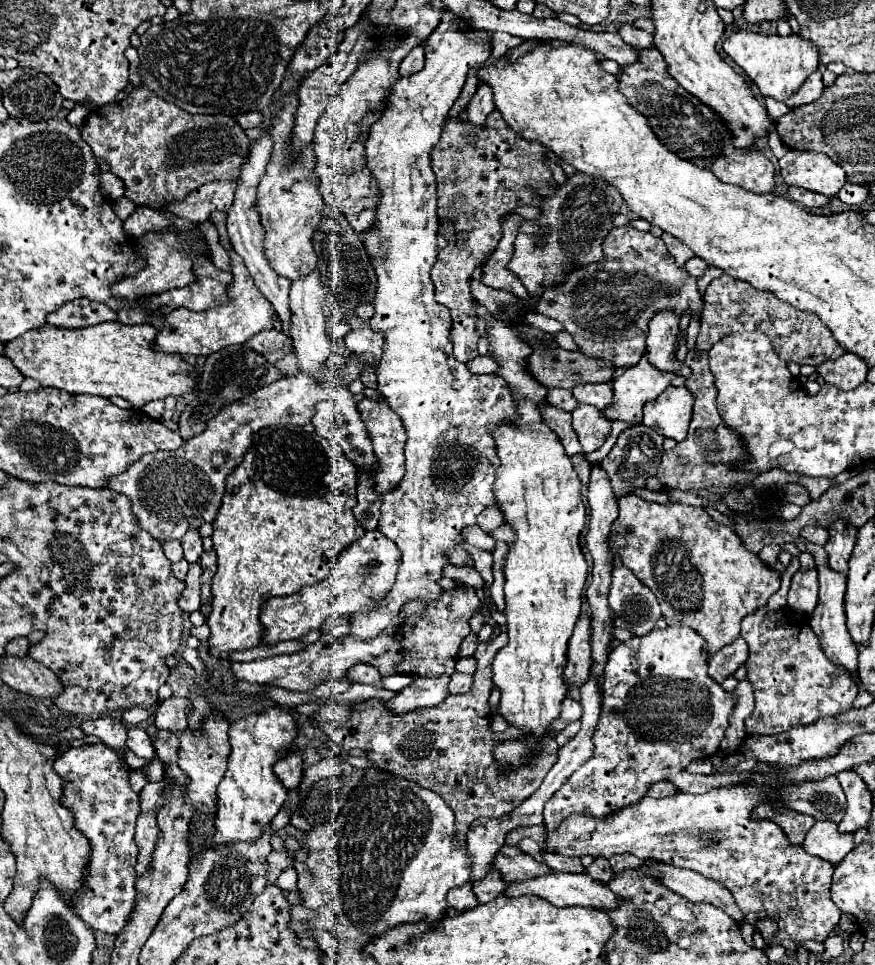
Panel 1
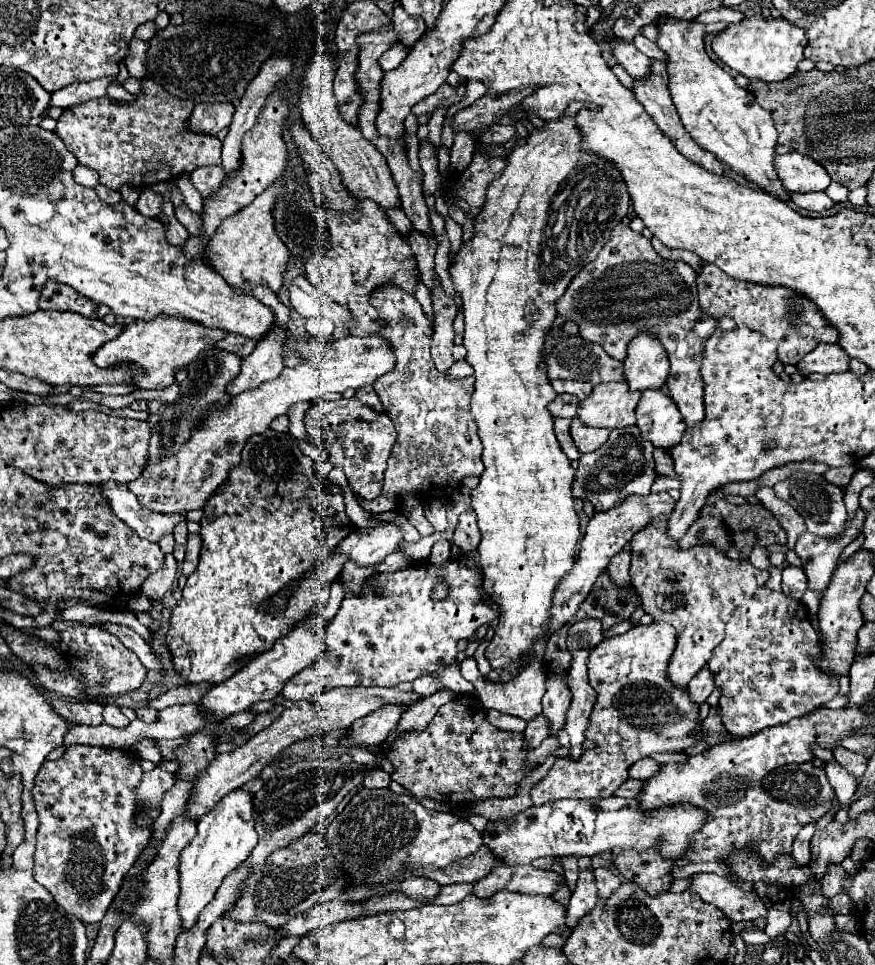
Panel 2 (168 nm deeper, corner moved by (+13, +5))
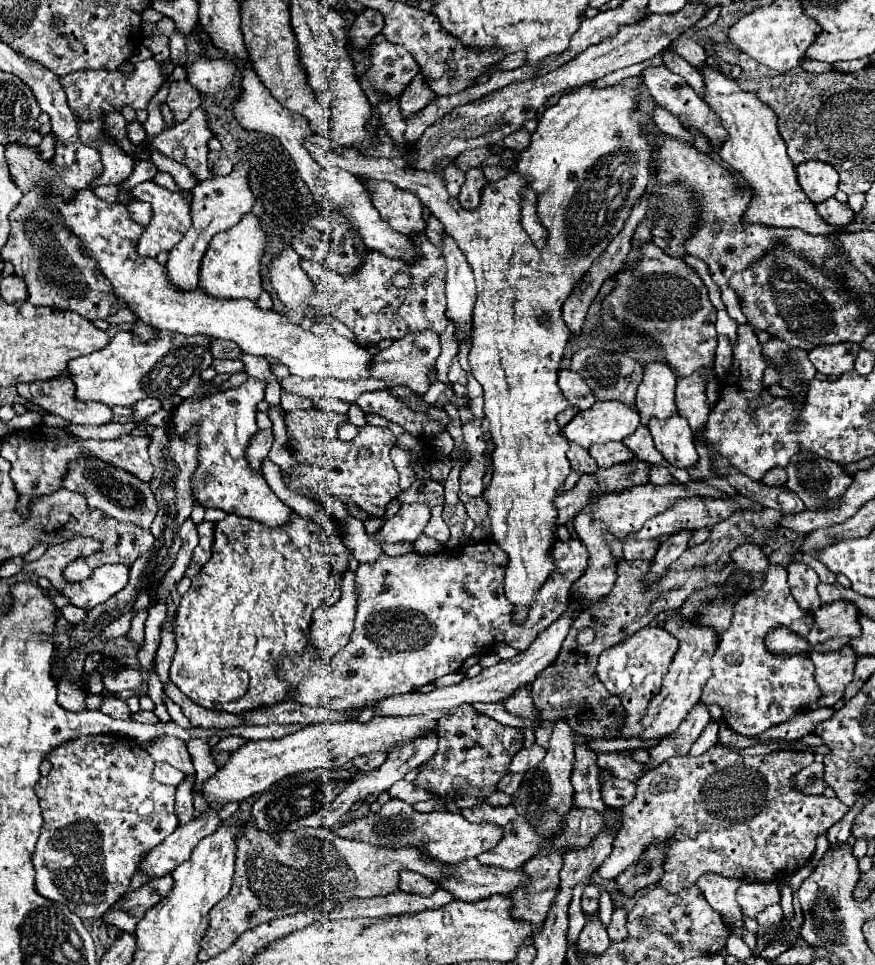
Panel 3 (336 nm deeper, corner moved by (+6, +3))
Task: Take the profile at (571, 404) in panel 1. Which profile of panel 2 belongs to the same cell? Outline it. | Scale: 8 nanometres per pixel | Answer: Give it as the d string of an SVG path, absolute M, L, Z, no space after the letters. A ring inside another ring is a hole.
M557 396L551 404L549 404L549 412L553 414L553 418L575 418L577 412L577 402L575 396Z

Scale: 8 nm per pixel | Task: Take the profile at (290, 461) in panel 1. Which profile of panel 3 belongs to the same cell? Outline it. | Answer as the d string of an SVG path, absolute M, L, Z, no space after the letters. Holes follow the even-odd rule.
M294 512L294 518L290 518L286 526L278 526L278 530L235 514L227 514L222 522L216 522L212 558L192 580L172 622L176 652L170 666L170 680L192 702L234 714L270 706L290 700L288 692L304 684L306 678L322 666L316 662L316 654L308 644L310 622L314 610L338 602L342 574L346 574L348 560L352 558L340 532L344 526L338 520L334 522L334 534L326 534L320 524L302 518L298 512Z

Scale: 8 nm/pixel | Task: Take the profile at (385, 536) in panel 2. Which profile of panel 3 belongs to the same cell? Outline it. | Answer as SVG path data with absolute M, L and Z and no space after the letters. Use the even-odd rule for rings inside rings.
M426 504L400 506L398 514L394 518L390 518L376 534L372 534L372 540L378 544L416 542L428 524L428 518L430 518L430 508Z

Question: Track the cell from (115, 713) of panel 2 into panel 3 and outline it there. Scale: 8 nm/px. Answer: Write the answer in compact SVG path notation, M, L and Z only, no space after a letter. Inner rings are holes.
M106 696L102 708L100 708L104 714L112 716L112 718L120 718L120 720L128 720L130 718L130 710L126 706L124 700L120 698L114 698L114 696Z

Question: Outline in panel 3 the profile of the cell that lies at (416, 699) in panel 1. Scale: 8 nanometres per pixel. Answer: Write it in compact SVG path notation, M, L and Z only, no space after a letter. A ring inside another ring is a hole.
M374 752L374 754L364 754L364 756L358 756L354 758L354 766L358 766L360 770L376 770L384 760L386 760L388 752L382 754L382 752Z

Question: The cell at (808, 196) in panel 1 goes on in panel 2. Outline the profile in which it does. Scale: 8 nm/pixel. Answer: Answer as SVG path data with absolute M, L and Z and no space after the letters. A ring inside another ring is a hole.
M811 192L811 194L791 194L791 200L795 206L805 208L805 210L813 210L813 212L821 212L827 208L833 208L837 202L831 200L825 192Z

